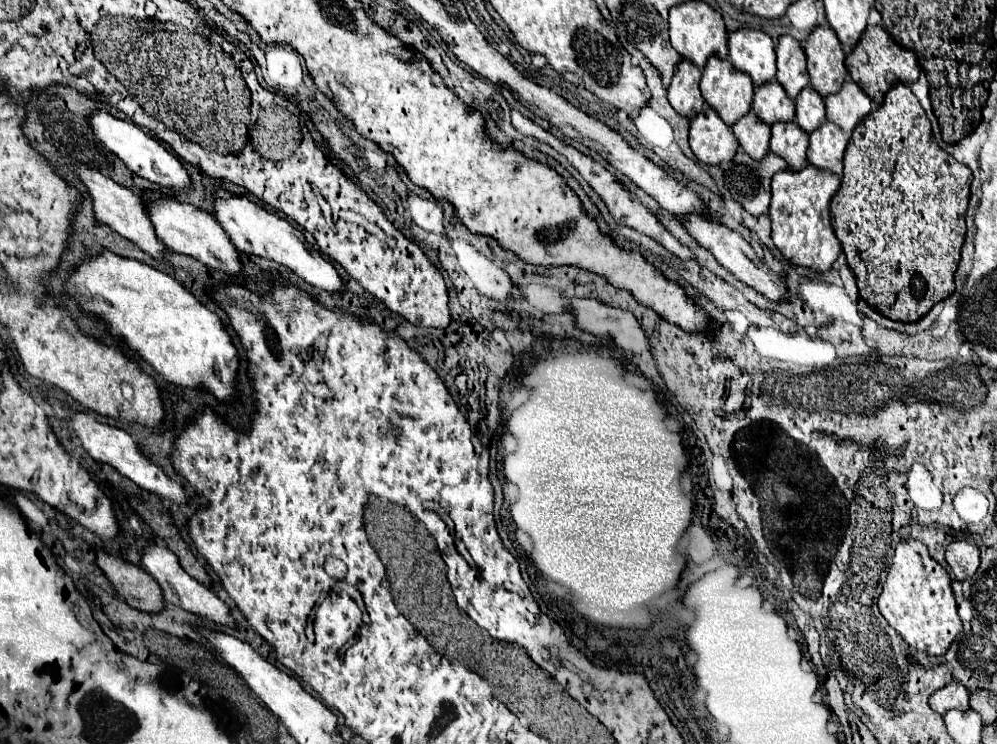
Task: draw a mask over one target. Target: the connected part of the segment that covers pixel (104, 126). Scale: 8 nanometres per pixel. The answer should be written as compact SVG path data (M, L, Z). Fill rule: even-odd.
M93 112L91 126L93 126L95 136L105 144L105 148L111 150L113 154L117 154L125 162L125 166L131 168L141 178L145 178L145 180L161 186L163 190L171 190L171 192L191 190L191 176L183 168L181 160L175 154L167 152L151 134L147 134L145 130L141 130L133 122L117 120L109 112Z

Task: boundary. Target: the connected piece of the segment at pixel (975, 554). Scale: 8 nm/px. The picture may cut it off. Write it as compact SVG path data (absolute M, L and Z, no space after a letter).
M965 540L951 542L947 546L945 558L947 558L947 564L951 566L951 570L959 582L963 582L965 578L971 578L981 564L979 562L979 548L975 544L965 542Z

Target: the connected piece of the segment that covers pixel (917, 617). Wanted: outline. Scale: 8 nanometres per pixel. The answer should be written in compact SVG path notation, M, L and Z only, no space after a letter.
M913 538L901 540L897 544L877 606L885 620L911 648L927 652L929 656L945 654L955 636L963 630L949 574L929 556L927 546Z

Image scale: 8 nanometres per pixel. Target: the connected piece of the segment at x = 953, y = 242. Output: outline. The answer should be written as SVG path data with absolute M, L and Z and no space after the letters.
M895 84L889 90L889 94L885 96L885 102L857 124L857 128L853 130L853 136L849 140L849 146L845 150L845 174L841 180L841 188L837 190L837 194L831 200L831 222L833 222L833 230L839 238L839 242L843 246L843 252L847 256L847 264L857 278L861 298L871 308L875 308L879 314L883 314L891 320L897 320L897 322L917 322L937 302L941 302L953 294L953 290L955 290L953 276L959 266L961 246L965 240L965 210L967 210L967 202L969 202L969 184L971 184L971 170L965 164L959 164L953 156L949 156L947 152L943 152L939 148L939 144L935 142L933 132L931 132L931 122L927 120L925 110L921 108L919 100L915 98L915 94L911 92L911 88L907 84Z

